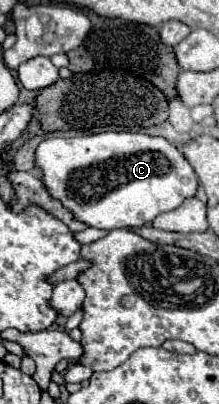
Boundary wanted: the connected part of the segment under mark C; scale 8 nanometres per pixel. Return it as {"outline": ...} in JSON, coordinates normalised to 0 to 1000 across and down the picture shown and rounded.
{"outline":[[[457,327],[356,342],[219,342],[164,366],[164,406],[201,426],[210,470],[265,490],[347,545],[466,569],[658,559],[721,530],[813,515],[849,490],[895,485],[904,441],[831,376],[758,342],[603,332],[603,327]]]}

